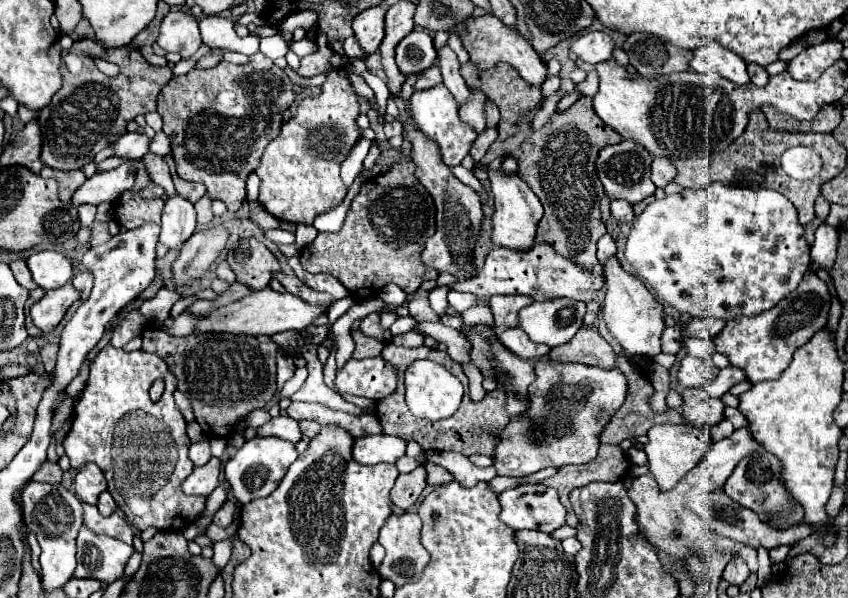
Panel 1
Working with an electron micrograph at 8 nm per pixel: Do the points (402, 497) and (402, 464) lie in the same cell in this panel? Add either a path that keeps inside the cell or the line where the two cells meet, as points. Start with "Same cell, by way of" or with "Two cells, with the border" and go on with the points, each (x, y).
Two cells, with the border (400, 474), (412, 473), (417, 467), (425, 466)

